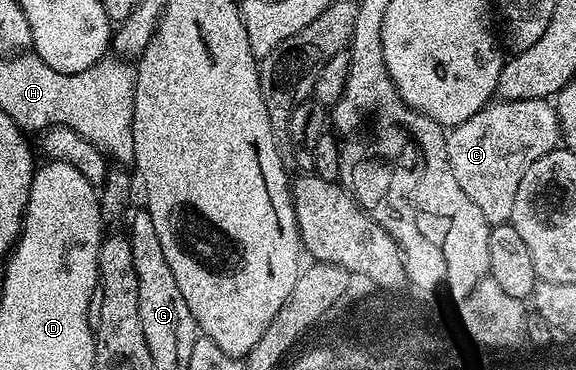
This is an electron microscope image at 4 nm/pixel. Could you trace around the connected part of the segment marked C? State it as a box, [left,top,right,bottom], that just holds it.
[447,100,560,225]

